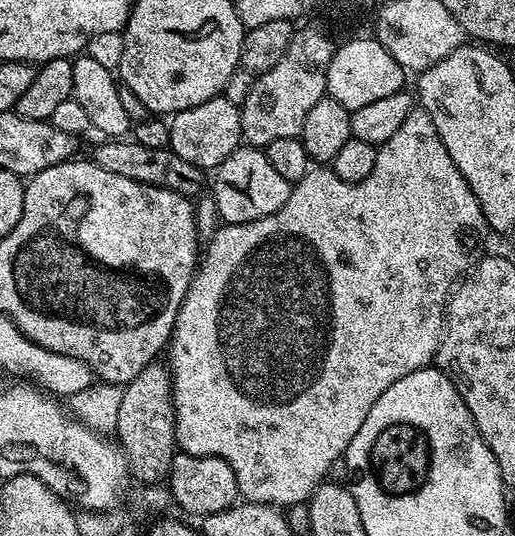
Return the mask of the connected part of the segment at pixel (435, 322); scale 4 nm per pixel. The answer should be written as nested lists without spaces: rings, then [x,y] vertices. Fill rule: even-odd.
[[[415,108],[399,132],[377,147],[377,159],[371,176],[359,184],[347,184],[335,176],[331,168],[310,168],[307,176],[290,189],[287,204],[271,216],[263,216],[250,222],[231,222],[212,231],[209,247],[204,247],[203,257],[189,281],[183,304],[173,325],[173,337],[167,347],[169,375],[173,377],[173,407],[175,408],[175,436],[180,453],[191,456],[215,456],[231,464],[235,472],[237,493],[244,501],[262,502],[268,506],[290,508],[296,502],[308,503],[315,488],[330,477],[329,469],[340,463],[345,450],[355,440],[355,432],[363,428],[367,412],[375,408],[375,400],[395,384],[416,370],[426,369],[436,359],[437,349],[445,324],[445,308],[449,295],[458,282],[469,273],[482,253],[481,245],[490,229],[475,200],[475,192],[463,180],[463,172],[455,168],[451,152],[439,140],[431,116]]]

